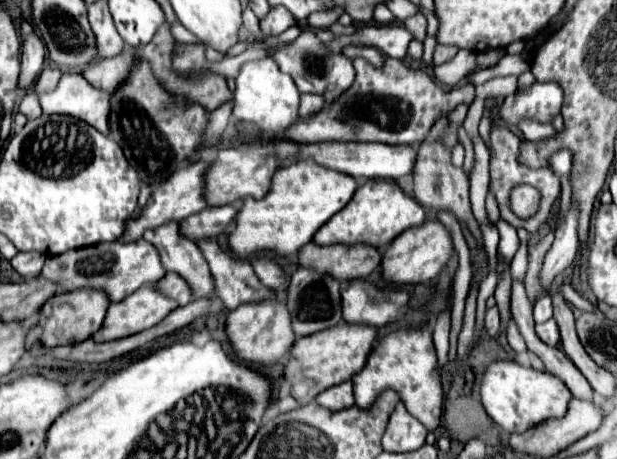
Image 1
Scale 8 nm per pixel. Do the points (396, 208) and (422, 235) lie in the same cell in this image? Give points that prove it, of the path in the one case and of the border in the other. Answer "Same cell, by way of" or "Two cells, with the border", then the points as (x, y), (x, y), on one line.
Two cells, with the border (381, 252), (399, 234), (402, 234), (409, 228), (421, 226), (428, 217)

